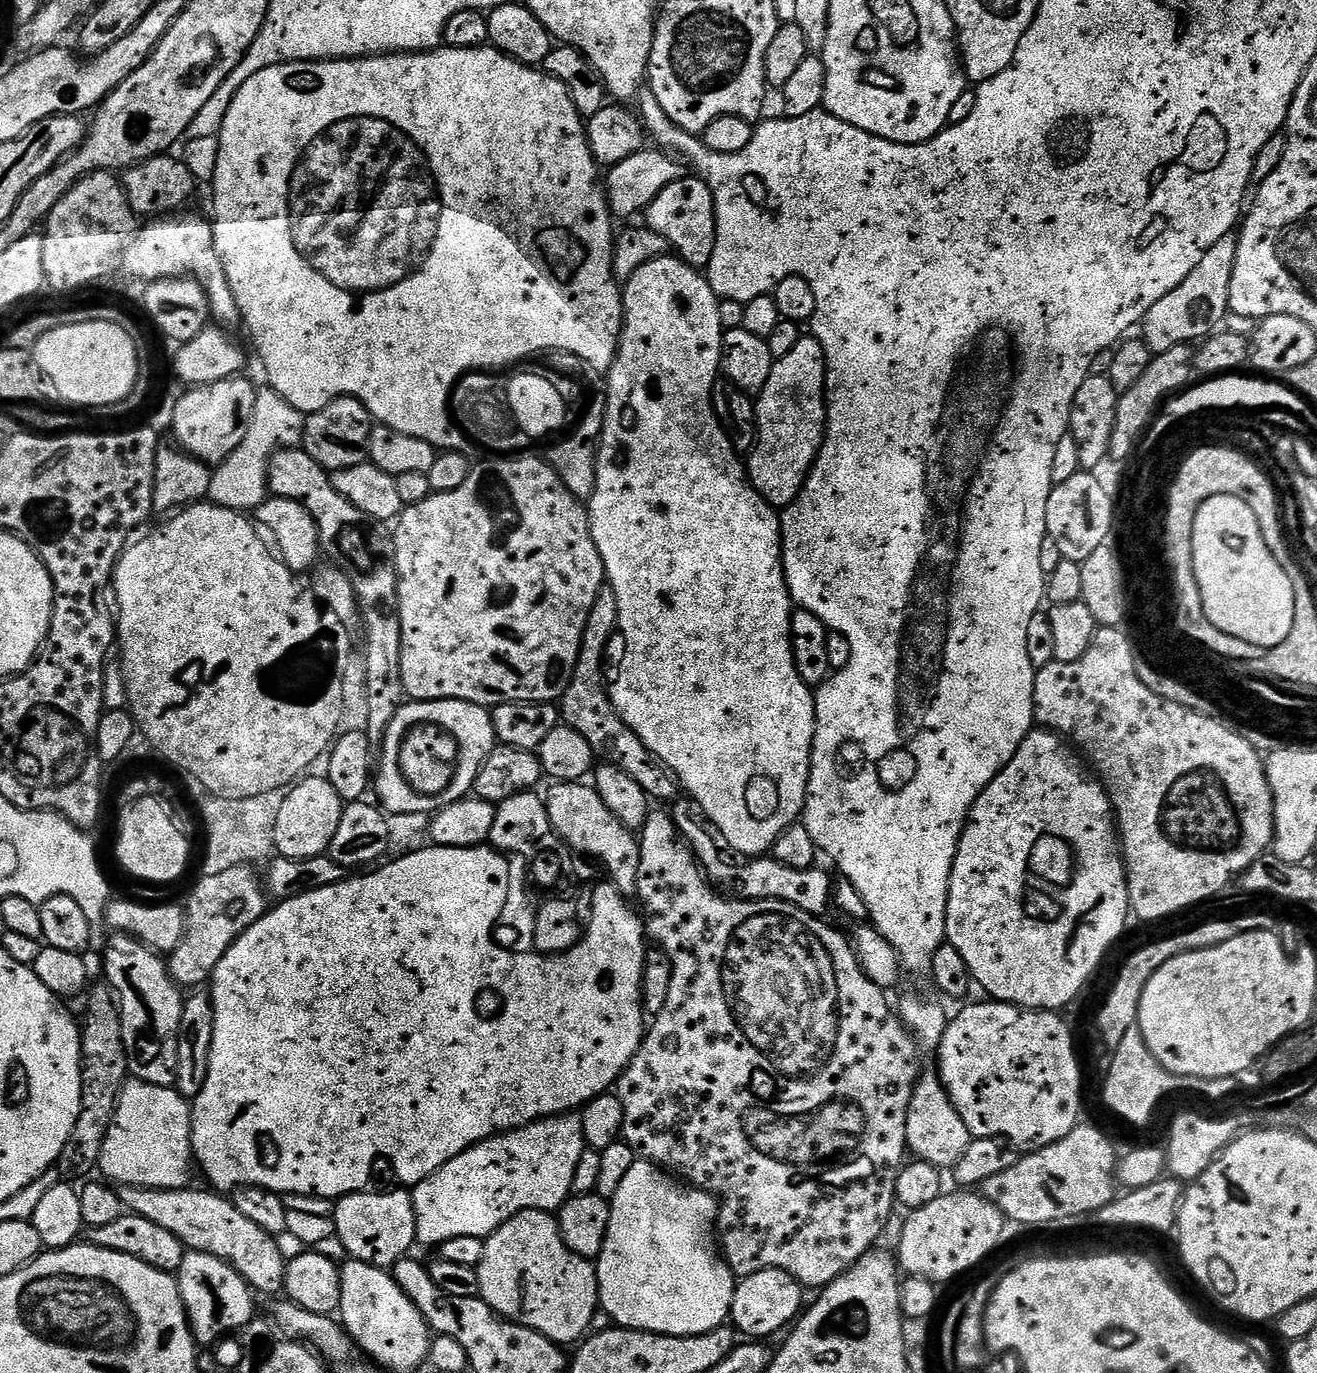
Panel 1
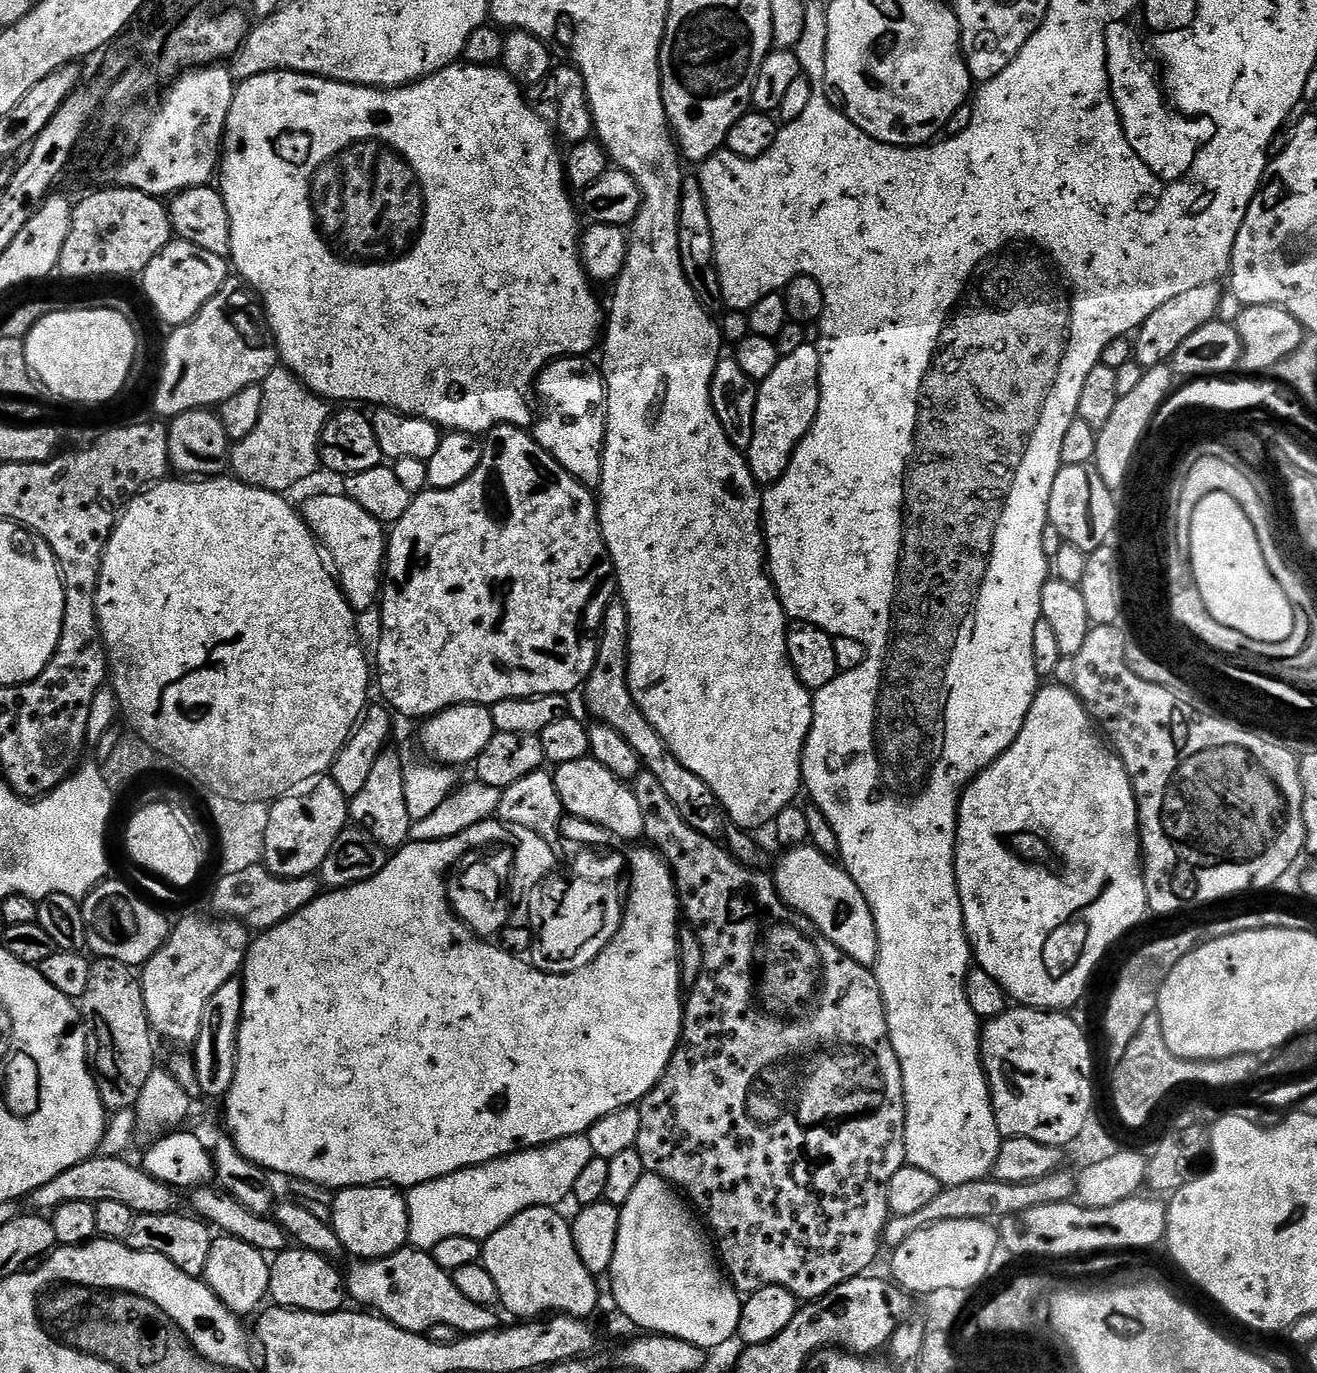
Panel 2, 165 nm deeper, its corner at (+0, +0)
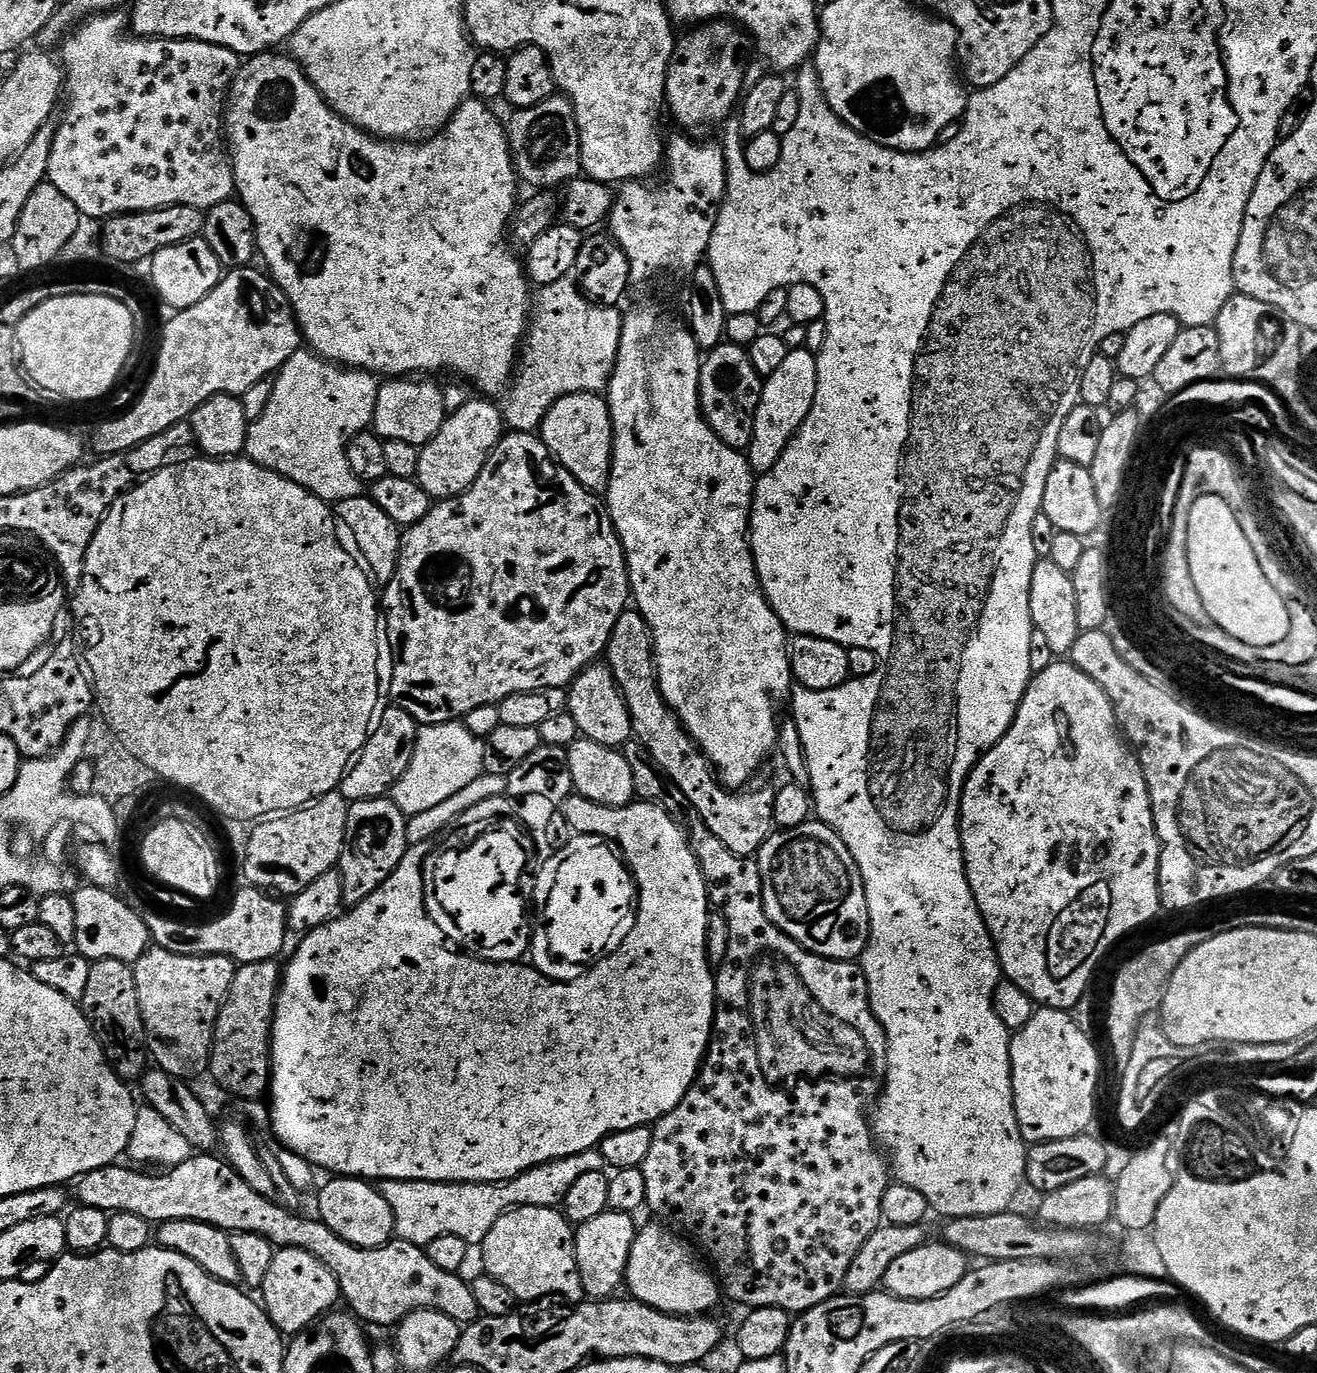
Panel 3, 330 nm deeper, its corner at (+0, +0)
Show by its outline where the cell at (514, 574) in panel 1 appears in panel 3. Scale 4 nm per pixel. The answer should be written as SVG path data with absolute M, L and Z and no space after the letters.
M509 431L498 442L498 446L490 454L486 466L482 466L482 470L478 474L476 481L473 482L461 496L449 496L446 500L433 503L432 509L426 514L426 518L422 518L422 522L418 522L417 524L407 525L406 531L403 533L400 541L400 557L398 558L396 573L392 581L389 582L382 592L382 624L386 629L387 647L388 644L392 647L391 703L397 708L406 710L406 714L413 716L413 718L416 719L417 725L421 726L459 721L461 718L467 718L474 710L478 710L478 706L486 706L487 704L499 705L500 701L505 700L510 694L536 692L539 688L568 688L572 681L575 680L584 669L597 663L597 661L605 655L608 643L610 642L610 634L614 630L614 622L618 622L618 618L626 611L629 604L628 563L624 557L624 547L618 538L616 527L612 524L612 520L608 516L605 501L601 499L597 493L590 492L587 488L581 486L561 464L556 463L556 457L553 456L552 451L544 445L544 441L542 441L539 435L530 432Z

